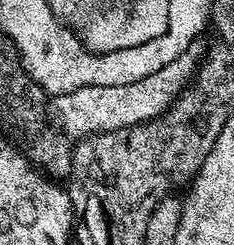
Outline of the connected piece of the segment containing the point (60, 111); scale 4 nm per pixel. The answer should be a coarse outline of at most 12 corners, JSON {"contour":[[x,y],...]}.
{"contour":[[207,55],[175,61],[127,85],[54,95],[48,118],[69,141],[162,118]]}

